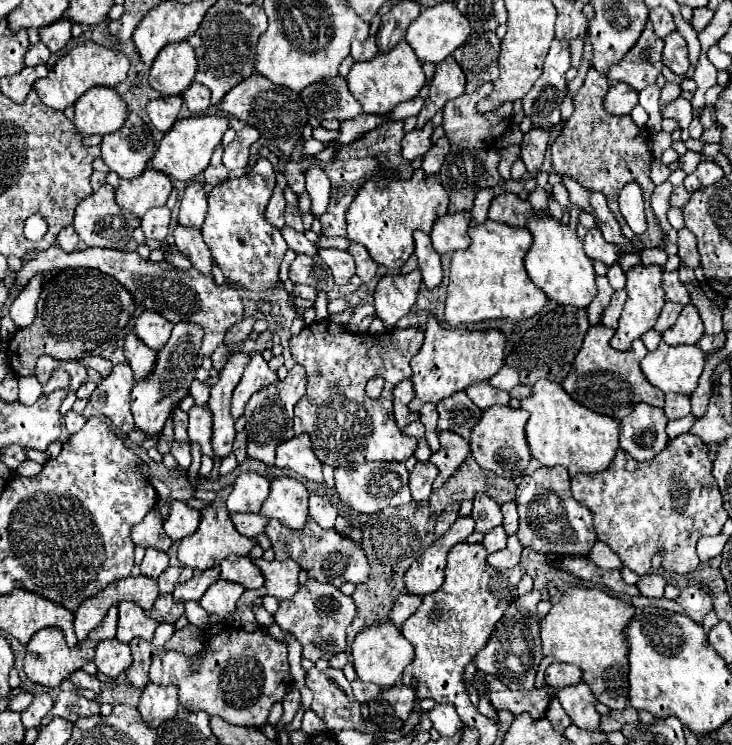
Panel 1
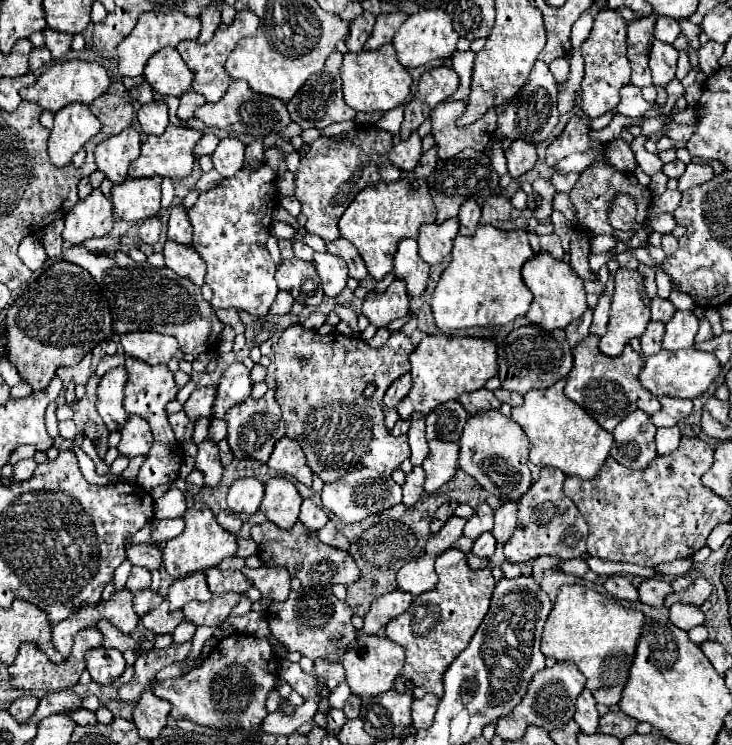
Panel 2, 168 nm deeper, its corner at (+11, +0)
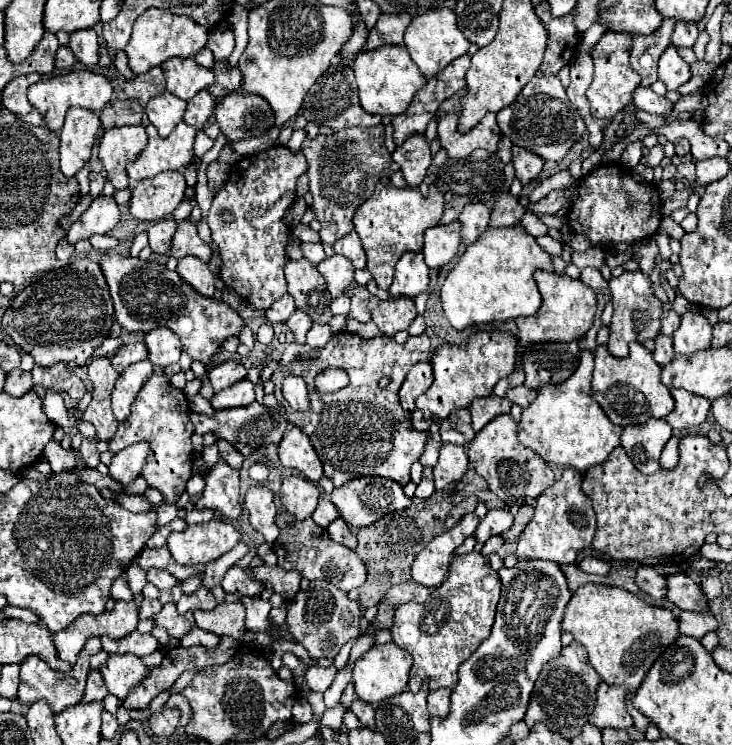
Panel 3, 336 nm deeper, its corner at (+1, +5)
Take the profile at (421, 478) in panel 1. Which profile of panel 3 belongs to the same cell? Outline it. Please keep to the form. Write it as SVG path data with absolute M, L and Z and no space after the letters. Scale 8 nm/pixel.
M423 468L423 476L421 476L421 482L417 486L417 492L415 496L417 498L429 498L433 494L435 486L433 486L433 468Z

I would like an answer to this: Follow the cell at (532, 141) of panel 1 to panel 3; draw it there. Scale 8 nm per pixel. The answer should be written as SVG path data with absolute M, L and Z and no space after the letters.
M513 146L513 164L515 164L515 174L517 178L527 184L533 178L539 176L541 168L543 168L543 158L539 158L537 154L533 154L531 150L525 150L521 146Z

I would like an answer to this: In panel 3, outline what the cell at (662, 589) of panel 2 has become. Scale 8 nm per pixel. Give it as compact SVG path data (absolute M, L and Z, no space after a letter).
M683 572L667 576L665 598L669 602L673 602L675 606L679 606L681 610L691 610L691 612L707 612L709 610L707 600L703 598L703 594L699 590L699 584Z

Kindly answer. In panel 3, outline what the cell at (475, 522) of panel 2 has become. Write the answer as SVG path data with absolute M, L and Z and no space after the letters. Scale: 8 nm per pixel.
M501 508L487 510L487 516L479 522L479 526L475 530L475 538L479 542L485 542L487 538L491 538L495 534L503 534L505 530L509 530L511 524L513 524L513 516L507 510L501 510Z

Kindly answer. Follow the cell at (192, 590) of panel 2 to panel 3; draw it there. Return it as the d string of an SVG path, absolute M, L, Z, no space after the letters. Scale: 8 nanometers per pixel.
M199 588L197 592L193 592L193 594L183 594L181 596L181 600L177 602L177 610L179 610L179 614L185 614L187 610L195 610L195 608L203 608L203 610L213 610L217 606L217 600L215 600L215 596L207 590L207 588Z

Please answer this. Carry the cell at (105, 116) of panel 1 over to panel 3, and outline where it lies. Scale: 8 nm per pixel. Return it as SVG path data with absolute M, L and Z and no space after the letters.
M71 108L59 132L61 138L61 172L69 178L75 176L91 158L93 144L99 136L99 116L91 110Z

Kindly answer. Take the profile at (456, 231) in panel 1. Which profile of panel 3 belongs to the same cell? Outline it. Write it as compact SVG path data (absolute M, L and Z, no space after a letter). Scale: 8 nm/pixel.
M455 220L447 226L433 226L425 230L425 264L441 268L451 262L461 244L461 222Z

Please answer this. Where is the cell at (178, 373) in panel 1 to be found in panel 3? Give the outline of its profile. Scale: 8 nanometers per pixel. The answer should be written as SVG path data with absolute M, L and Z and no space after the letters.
M135 442L123 450L119 450L113 458L113 462L109 464L109 474L113 476L113 480L121 482L123 486L127 486L131 480L135 480L141 474L143 462L147 458L147 452L151 450L149 442Z

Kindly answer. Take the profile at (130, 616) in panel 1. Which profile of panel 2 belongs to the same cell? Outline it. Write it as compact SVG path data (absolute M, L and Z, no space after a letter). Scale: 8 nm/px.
M99 621L97 629L103 635L103 647L105 649L117 649L117 651L127 651L127 649L139 649L139 645L125 633L121 633L117 627L113 627L107 621Z

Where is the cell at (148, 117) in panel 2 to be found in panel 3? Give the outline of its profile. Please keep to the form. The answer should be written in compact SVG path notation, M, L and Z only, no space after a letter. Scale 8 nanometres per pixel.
M163 92L151 98L151 102L147 102L145 114L151 120L151 124L157 128L159 136L165 138L173 132L173 126L177 126L183 120L185 106L187 106L185 100L175 98L175 94L171 92Z

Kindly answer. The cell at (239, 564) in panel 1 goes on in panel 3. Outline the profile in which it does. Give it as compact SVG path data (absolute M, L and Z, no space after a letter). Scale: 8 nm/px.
M231 566L227 570L227 574L223 576L223 582L221 582L223 590L225 592L231 592L231 594L245 594L245 596L255 596L263 590L263 582L259 580L253 580L245 568L241 566Z

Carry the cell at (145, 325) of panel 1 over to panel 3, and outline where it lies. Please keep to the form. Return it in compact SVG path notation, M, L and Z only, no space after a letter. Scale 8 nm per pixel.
M155 328L145 334L145 346L149 350L149 362L155 368L165 368L179 362L181 356L181 340L175 332L163 328Z

